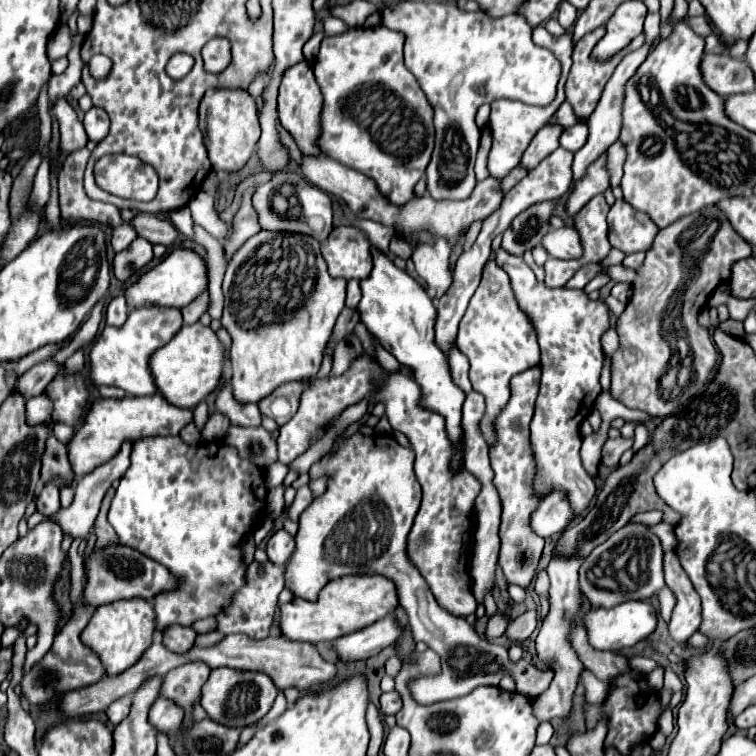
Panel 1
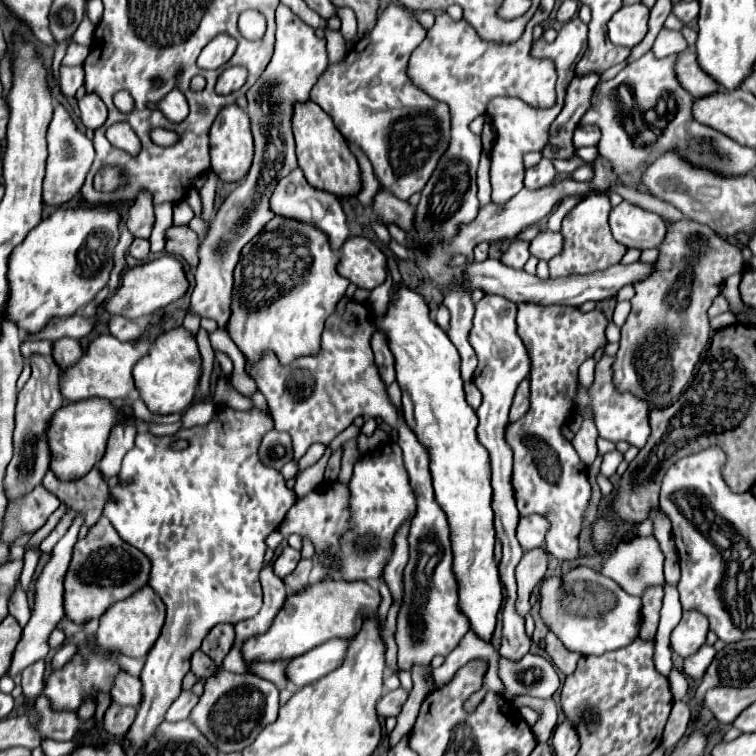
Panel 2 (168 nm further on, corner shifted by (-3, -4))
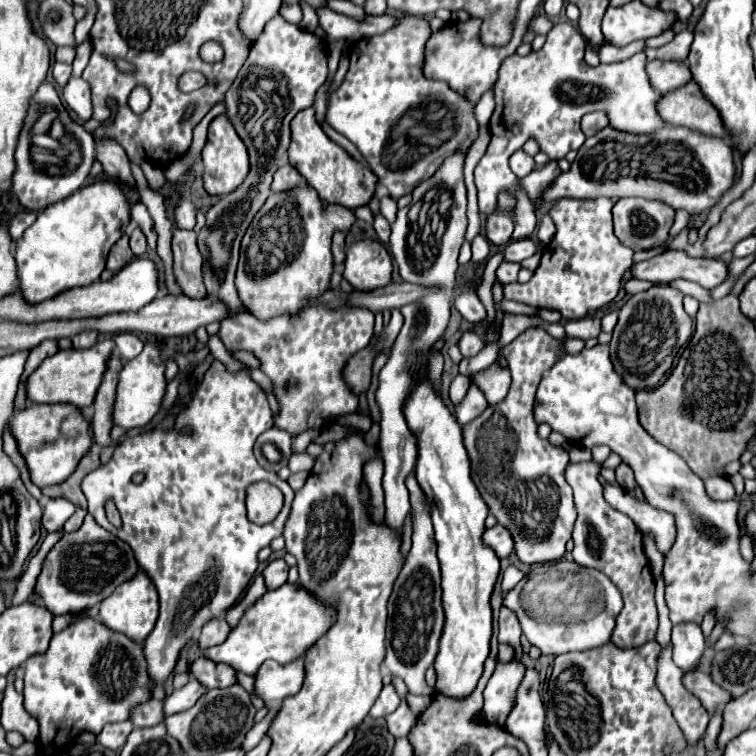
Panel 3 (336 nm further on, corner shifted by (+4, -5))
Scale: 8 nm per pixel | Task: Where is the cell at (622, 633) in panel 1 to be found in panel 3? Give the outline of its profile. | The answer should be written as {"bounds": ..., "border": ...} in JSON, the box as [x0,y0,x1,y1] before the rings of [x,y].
{"bounds":[502,559,622,655],"border":[[[560,559],[556,563],[534,565],[514,589],[502,595],[502,605],[518,617],[522,633],[534,647],[544,655],[560,655],[608,643],[622,597],[604,573],[580,567],[572,559]]]}

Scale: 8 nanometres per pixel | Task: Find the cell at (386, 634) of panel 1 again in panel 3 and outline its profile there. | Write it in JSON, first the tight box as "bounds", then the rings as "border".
{"bounds":[254,659,304,703],"border":[[[302,659],[288,665],[276,665],[274,661],[266,661],[254,677],[256,697],[260,697],[264,703],[270,703],[282,701],[284,697],[298,693],[298,687],[304,681],[302,665]]]}

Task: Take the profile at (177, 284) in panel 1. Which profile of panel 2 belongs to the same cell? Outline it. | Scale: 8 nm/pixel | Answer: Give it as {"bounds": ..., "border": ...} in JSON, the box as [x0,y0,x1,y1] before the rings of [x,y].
{"bounds":[107,256,189,320],"border":[[[161,256],[153,262],[127,270],[121,280],[121,286],[109,298],[107,310],[109,310],[109,314],[119,314],[129,320],[135,320],[141,316],[153,316],[155,312],[177,302],[187,290],[189,290],[189,280],[185,276],[183,264],[175,256]]]}

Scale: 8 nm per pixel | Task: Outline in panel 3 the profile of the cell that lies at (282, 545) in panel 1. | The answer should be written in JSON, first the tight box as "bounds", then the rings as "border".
{"bounds":[262,559,288,589],"border":[[[284,559],[270,561],[268,567],[262,571],[262,575],[264,575],[264,581],[266,581],[266,587],[268,589],[278,589],[288,579],[288,565],[286,565]]]}

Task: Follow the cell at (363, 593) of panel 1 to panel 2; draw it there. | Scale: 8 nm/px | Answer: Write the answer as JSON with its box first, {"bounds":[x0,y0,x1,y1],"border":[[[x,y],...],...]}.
{"bounds":[241,580,381,660],"border":[[[325,580],[309,584],[301,594],[289,594],[275,624],[263,636],[255,636],[243,642],[241,654],[245,660],[287,660],[301,656],[315,646],[331,638],[355,638],[363,622],[369,620],[381,604],[379,590],[371,588],[367,582],[343,582]]]}

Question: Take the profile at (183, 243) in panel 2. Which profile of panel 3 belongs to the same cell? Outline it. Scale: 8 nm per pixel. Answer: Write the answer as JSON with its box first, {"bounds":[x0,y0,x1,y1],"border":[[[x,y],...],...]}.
{"bounds":[172,229,206,299],"border":[[[174,229],[172,251],[174,251],[174,275],[184,295],[192,299],[206,297],[206,287],[202,281],[202,257],[196,245],[196,233]]]}

